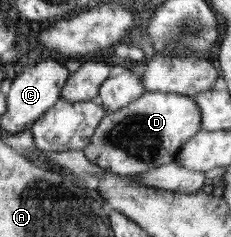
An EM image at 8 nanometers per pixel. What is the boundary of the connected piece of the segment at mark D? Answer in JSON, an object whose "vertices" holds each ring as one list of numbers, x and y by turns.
{"vertices":[[144,92,139,99,125,108,110,112,101,119,87,147,83,148,89,162,97,164,117,175,136,175,174,161,181,147,200,130,201,110,191,96,165,94,165,92]]}

